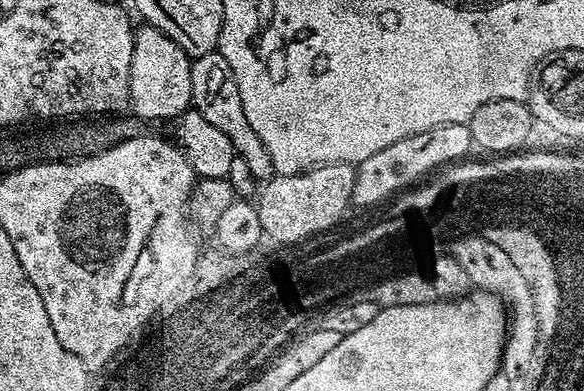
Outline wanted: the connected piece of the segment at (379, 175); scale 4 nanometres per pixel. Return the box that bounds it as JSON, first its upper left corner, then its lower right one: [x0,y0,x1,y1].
[350,123,471,209]

